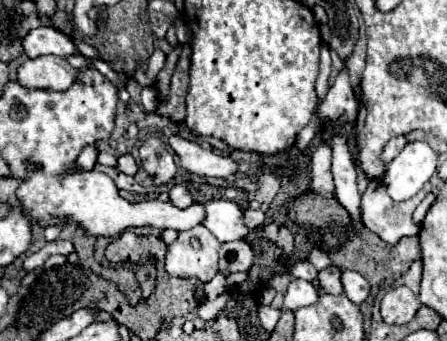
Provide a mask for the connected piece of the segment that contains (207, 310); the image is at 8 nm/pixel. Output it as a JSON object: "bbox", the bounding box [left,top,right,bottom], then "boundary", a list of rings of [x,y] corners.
{"bbox":[198,294,228,322],"boundary":[[[221,294],[212,302],[202,302],[200,306],[198,306],[198,318],[202,318],[204,322],[210,322],[210,320],[214,320],[222,310],[224,310],[224,306],[226,306],[226,302],[228,302],[228,294]]]}

